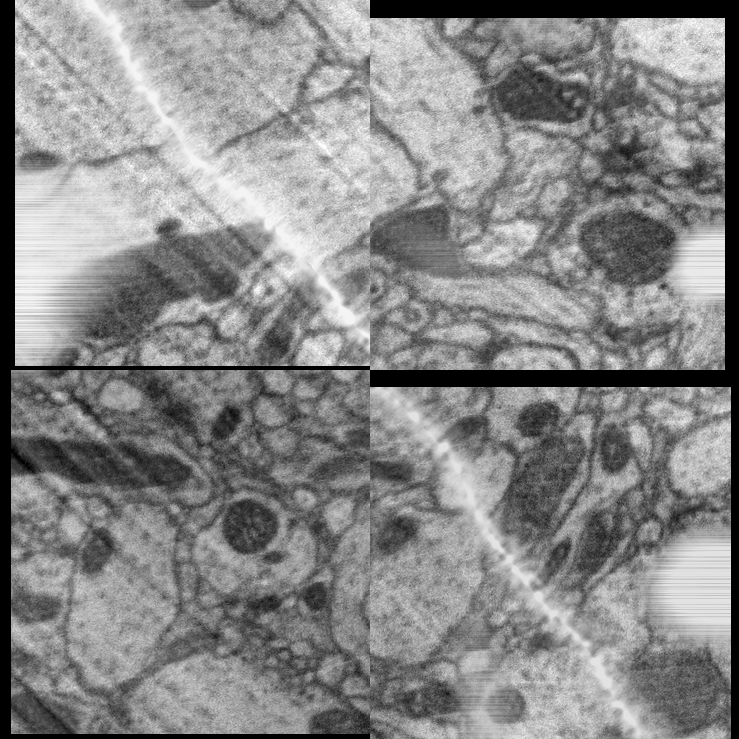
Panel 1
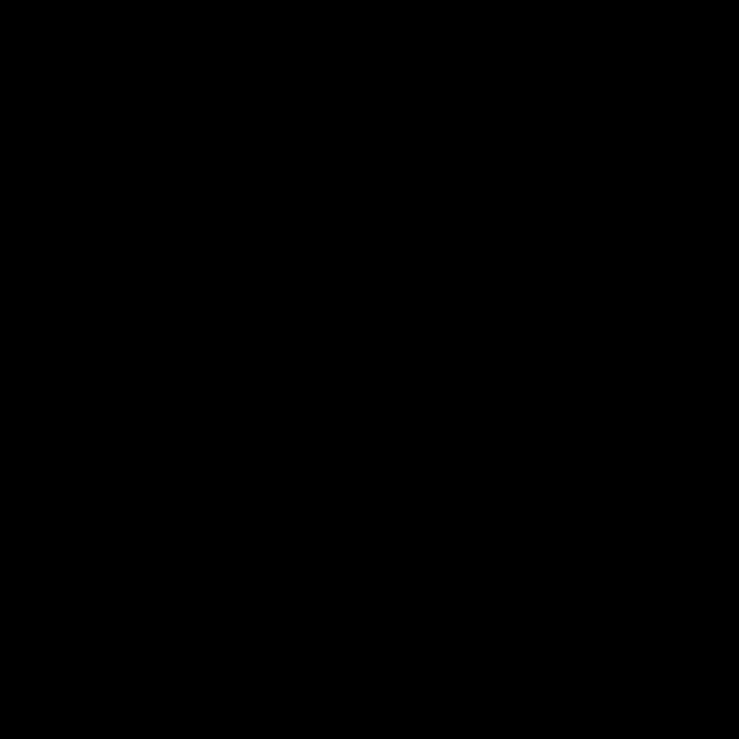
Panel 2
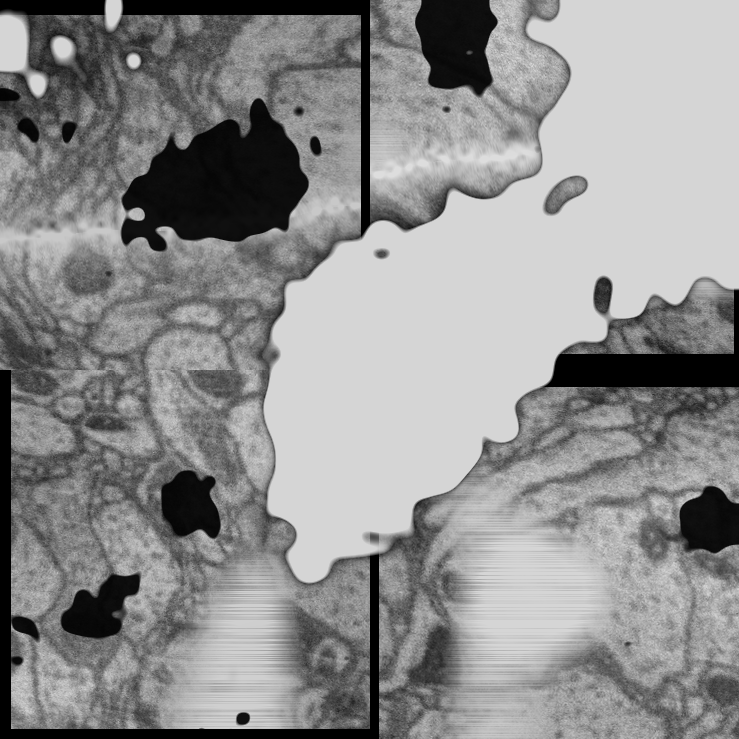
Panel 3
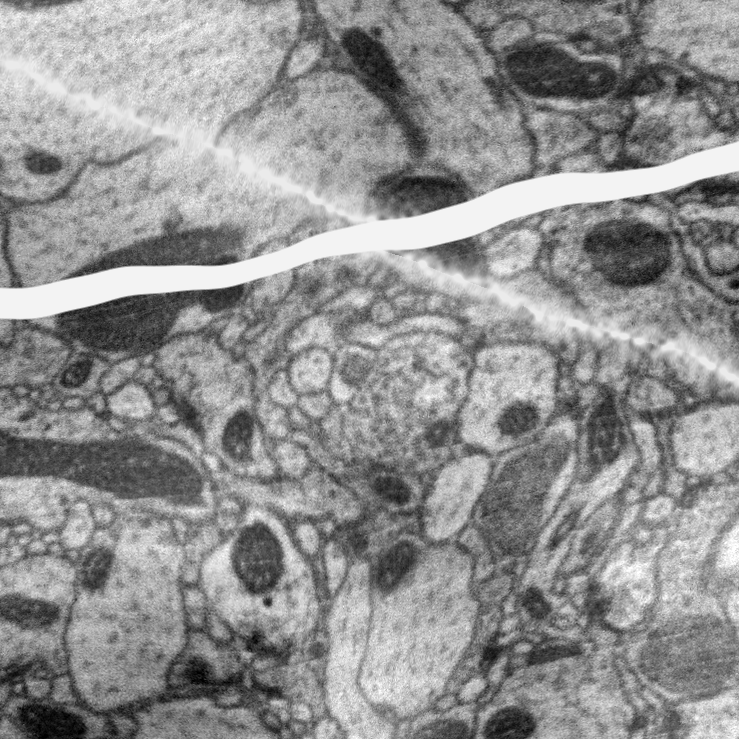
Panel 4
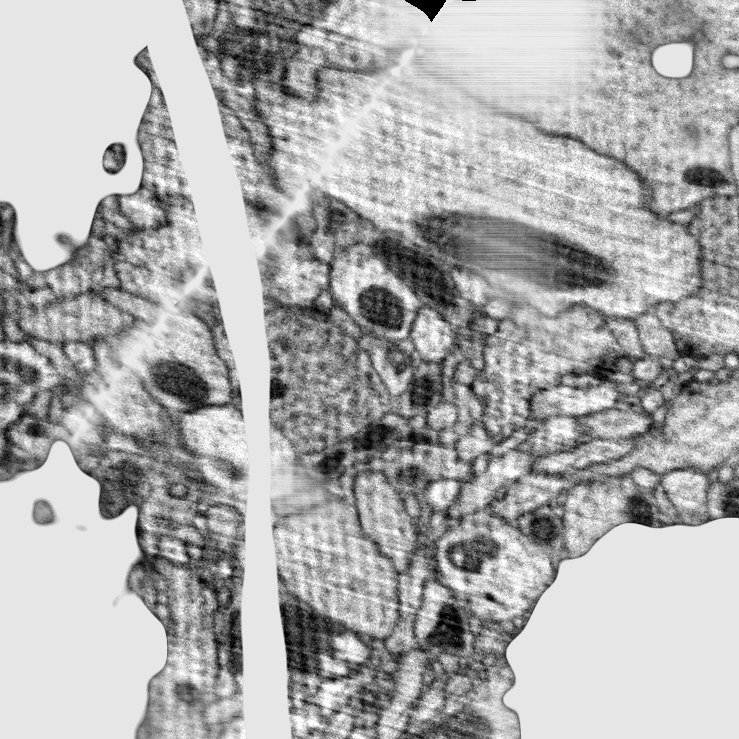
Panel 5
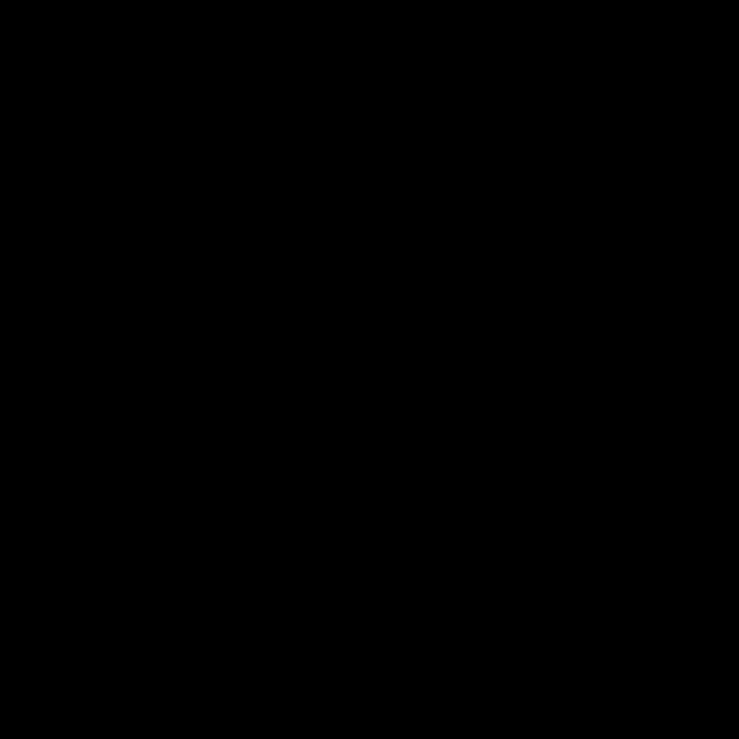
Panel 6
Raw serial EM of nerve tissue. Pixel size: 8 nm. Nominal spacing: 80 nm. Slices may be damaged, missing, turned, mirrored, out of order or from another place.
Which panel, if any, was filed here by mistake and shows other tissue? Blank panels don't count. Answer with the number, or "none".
none

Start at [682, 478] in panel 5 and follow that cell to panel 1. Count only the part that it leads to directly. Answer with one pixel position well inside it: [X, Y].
[74, 519]

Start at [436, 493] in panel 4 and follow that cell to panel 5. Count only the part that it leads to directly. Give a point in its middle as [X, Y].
[231, 454]

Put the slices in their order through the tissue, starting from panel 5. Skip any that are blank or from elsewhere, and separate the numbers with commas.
5, 3, 1, 4

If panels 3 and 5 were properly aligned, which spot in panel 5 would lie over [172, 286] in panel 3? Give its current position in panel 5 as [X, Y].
[154, 287]

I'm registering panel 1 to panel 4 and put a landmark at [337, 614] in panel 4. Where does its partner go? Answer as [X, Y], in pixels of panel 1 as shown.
[341, 557]

